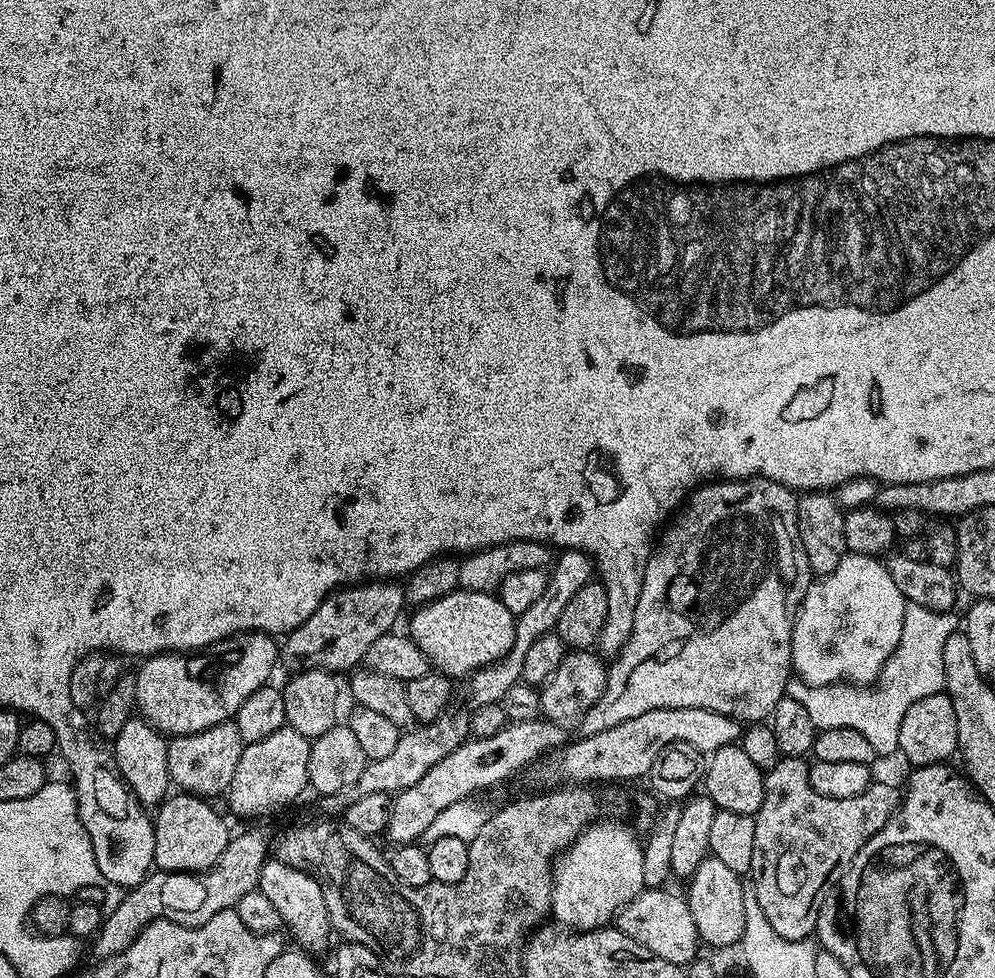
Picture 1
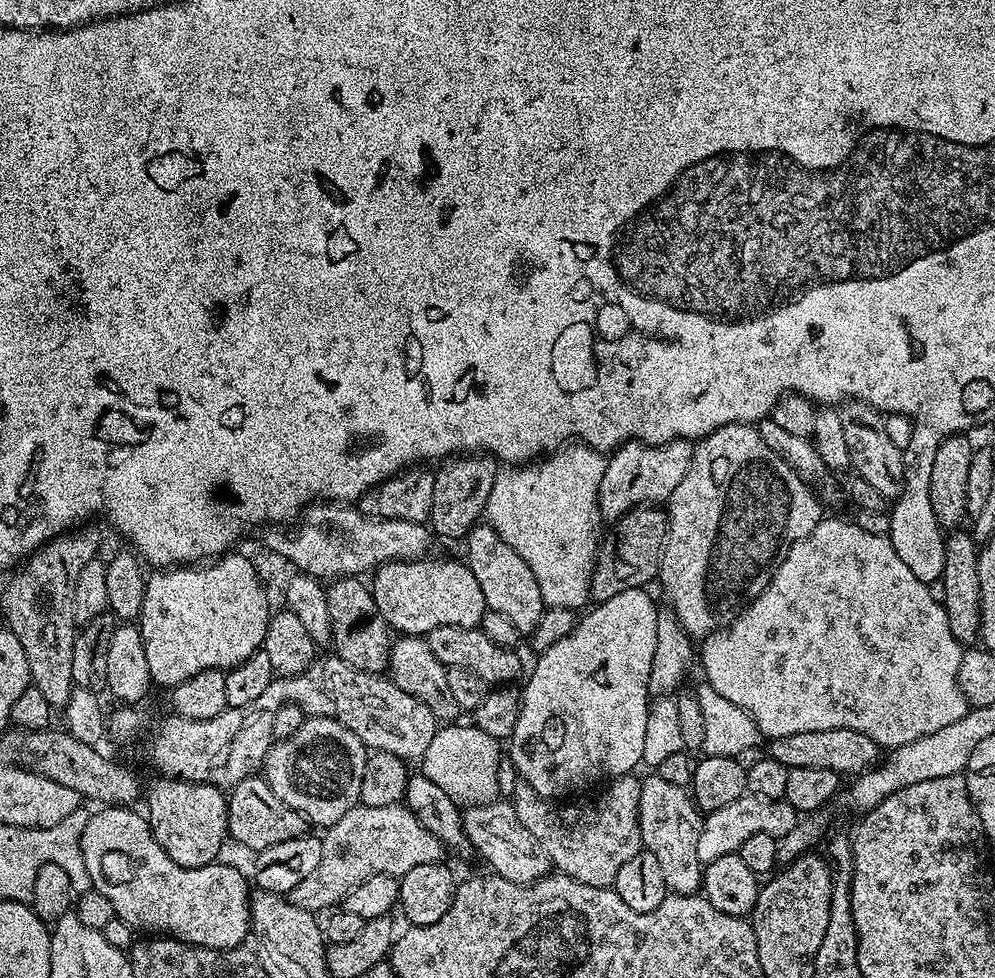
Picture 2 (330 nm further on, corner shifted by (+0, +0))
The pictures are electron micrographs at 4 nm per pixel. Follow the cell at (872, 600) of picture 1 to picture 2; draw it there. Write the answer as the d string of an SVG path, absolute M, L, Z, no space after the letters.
M821 518L818 526L802 542L798 542L786 554L782 566L766 586L758 599L753 600L727 628L710 636L704 646L703 679L722 698L728 699L734 706L748 713L752 723L768 738L802 734L810 730L854 730L868 735L881 749L901 748L923 736L934 734L944 726L951 726L970 711L969 702L959 688L958 670L962 655L962 646L950 634L950 622L946 610L939 599L932 597L933 589L919 581L898 558L889 537L876 532L867 532L856 524L847 524L844 520Z

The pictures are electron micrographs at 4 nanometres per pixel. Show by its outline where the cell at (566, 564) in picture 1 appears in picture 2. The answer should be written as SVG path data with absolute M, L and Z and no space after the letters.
M672 440L662 445L648 445L643 441L628 441L613 451L599 483L599 515L615 522L635 507L665 503L682 482L692 461L695 447L691 441Z

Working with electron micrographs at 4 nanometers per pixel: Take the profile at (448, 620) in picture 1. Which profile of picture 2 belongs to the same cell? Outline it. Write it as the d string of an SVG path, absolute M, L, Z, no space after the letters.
M431 560L392 561L375 569L370 591L389 629L403 635L426 636L438 626L479 627L487 604L473 572L461 561Z

